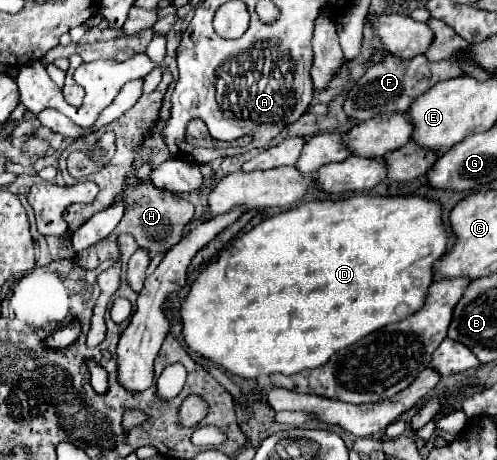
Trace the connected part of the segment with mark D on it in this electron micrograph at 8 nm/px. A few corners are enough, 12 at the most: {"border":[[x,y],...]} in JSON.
{"border":[[419,196],[305,202],[181,300],[257,380],[423,306],[451,234]]}

